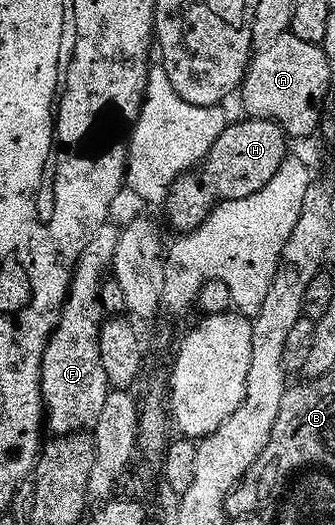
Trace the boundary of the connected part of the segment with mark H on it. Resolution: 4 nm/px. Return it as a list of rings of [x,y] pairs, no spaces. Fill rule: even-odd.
[[[247,117],[243,121],[235,121],[223,130],[216,132],[211,138],[211,146],[207,156],[198,166],[178,177],[167,192],[165,208],[167,221],[180,234],[190,233],[211,214],[211,210],[220,201],[230,201],[248,197],[273,175],[277,175],[277,167],[289,155],[289,138],[287,133],[276,121],[266,121],[260,117]]]

